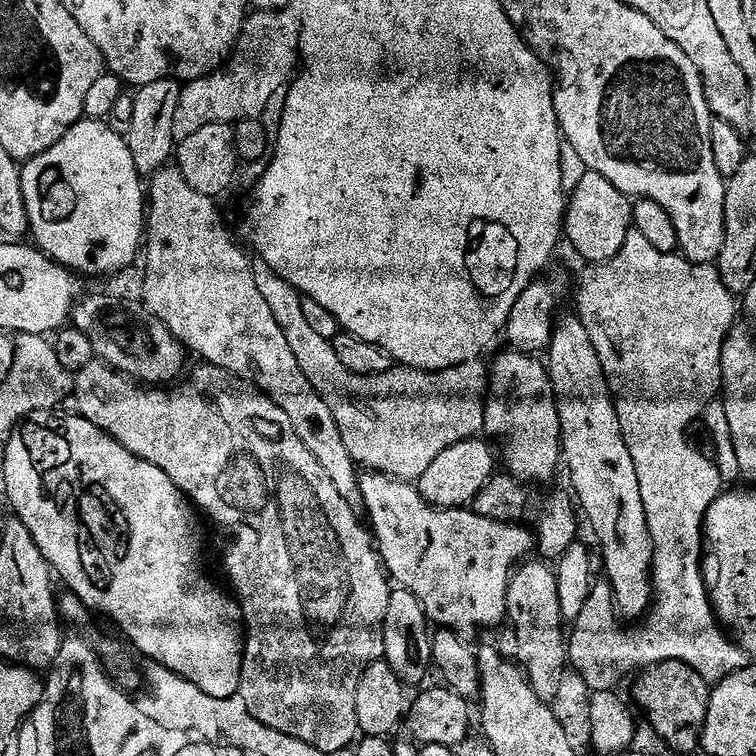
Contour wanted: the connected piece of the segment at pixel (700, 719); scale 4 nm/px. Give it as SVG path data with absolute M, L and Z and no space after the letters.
M675 662L653 664L643 675L640 685L636 688L636 700L640 703L641 710L648 715L653 730L676 752L697 751L700 748L700 731L704 729L706 722L710 685L689 664L677 664Z

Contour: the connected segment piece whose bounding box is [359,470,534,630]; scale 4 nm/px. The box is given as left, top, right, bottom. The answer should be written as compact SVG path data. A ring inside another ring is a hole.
M365 471L359 477L359 482L362 508L368 511L368 516L372 519L370 528L387 575L399 587L406 588L417 596L433 625L461 630L460 628L495 629L505 623L508 615L508 580L517 565L529 555L527 552L534 548L534 536L529 529L527 532L526 529L519 528L521 525L516 522L482 518L471 510L433 508L422 499L415 483L397 480L382 472Z

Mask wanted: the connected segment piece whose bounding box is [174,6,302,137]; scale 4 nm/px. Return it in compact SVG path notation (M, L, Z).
M299 7L282 8L278 12L253 11L245 19L240 39L227 63L211 76L183 85L178 110L174 114L177 133L186 137L209 122L239 122L259 117L260 111L271 102L272 95L293 79L301 63L301 34Z

